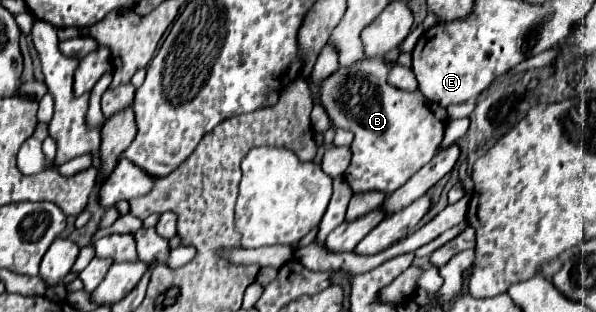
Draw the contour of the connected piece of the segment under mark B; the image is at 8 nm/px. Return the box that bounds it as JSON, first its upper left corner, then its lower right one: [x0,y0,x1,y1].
[316,57,446,222]

